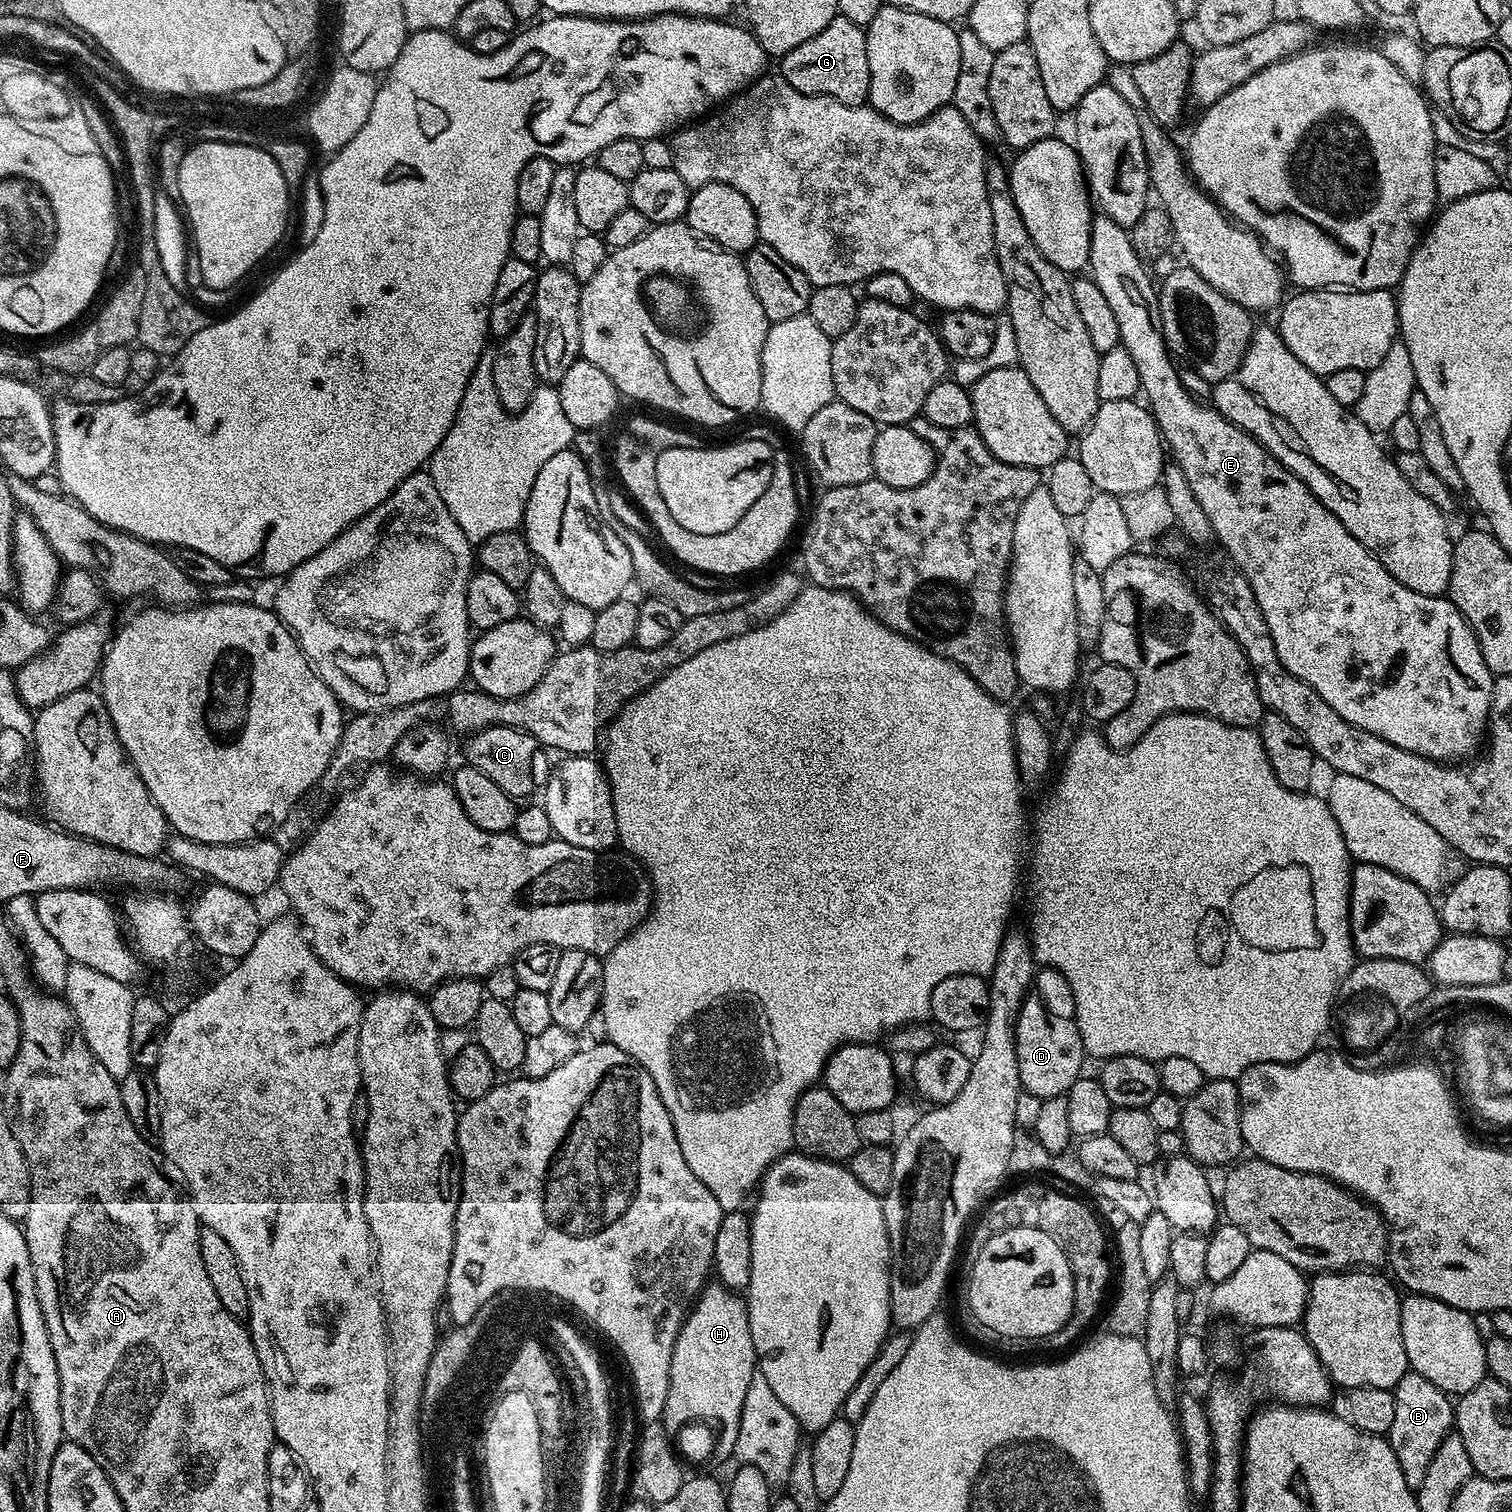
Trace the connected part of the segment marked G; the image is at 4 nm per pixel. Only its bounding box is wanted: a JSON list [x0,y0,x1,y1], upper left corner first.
[778,14,870,104]

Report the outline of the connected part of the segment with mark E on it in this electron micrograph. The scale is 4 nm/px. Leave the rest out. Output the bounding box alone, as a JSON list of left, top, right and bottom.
[1088,215,1494,762]

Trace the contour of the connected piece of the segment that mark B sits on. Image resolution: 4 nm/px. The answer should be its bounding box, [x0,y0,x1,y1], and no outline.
[1386,1370,1454,1490]

